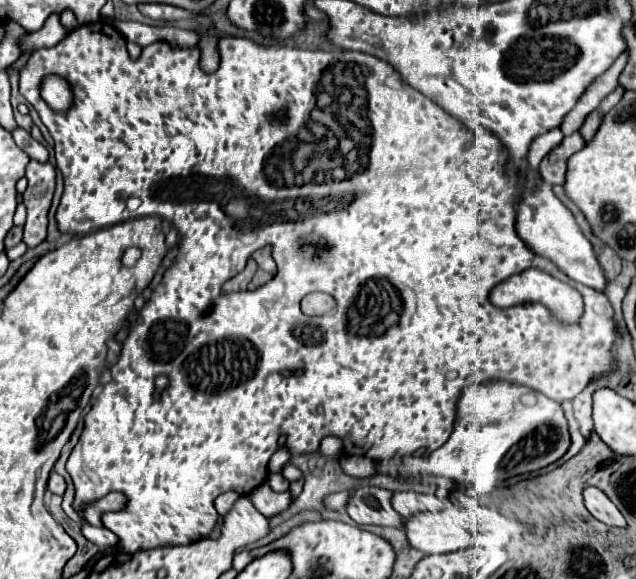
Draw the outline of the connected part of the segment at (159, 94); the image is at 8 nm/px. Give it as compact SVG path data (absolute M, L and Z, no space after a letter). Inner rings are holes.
M97 20L97 22L91 22L91 24L83 24L75 30L71 30L67 34L67 38L63 38L63 42L59 42L57 46L53 46L51 50L37 50L35 54L29 56L27 64L19 70L19 92L23 94L23 98L33 104L33 108L39 112L41 116L41 122L49 128L53 140L55 140L55 158L57 158L57 168L63 172L63 180L65 180L65 192L63 192L63 198L61 198L61 204L57 208L57 224L59 224L59 230L61 232L71 232L71 234L89 234L89 232L95 232L99 228L105 228L105 226L113 226L117 222L125 222L129 220L129 216L161 216L165 220L171 220L173 226L181 232L183 240L181 240L181 246L179 246L179 254L177 254L177 260L175 264L165 272L161 284L155 288L155 292L151 294L151 300L147 300L147 304L141 308L141 324L133 326L131 328L131 334L127 336L127 340L123 342L123 348L121 348L121 354L119 354L119 362L115 366L111 366L111 376L113 380L109 384L103 386L101 394L95 398L95 404L91 406L89 414L85 416L85 428L83 428L83 434L77 442L77 446L73 448L69 460L67 460L67 472L71 474L71 480L75 484L75 490L77 490L77 496L75 496L75 510L81 512L83 504L89 504L97 498L103 498L107 496L109 492L121 492L127 496L127 504L125 508L121 508L115 512L105 512L102 515L102 521L105 523L105 528L111 530L117 538L119 538L119 546L127 552L139 552L139 550L149 550L149 548L155 548L155 546L179 546L179 544L191 544L191 542L197 542L199 538L207 538L211 534L211 530L215 528L217 524L217 510L213 506L215 498L223 492L229 492L229 490L235 490L235 492L241 492L241 494L249 494L251 490L255 490L261 482L265 482L265 474L267 474L267 462L269 458L275 454L275 450L279 448L277 444L277 438L281 434L287 436L287 450L291 452L291 456L299 456L299 454L311 454L311 452L317 452L321 440L325 436L337 436L341 438L343 442L343 450L345 454L349 456L365 456L365 458L371 458L375 462L383 462L383 460L393 460L393 458L401 458L401 456L409 456L409 454L417 454L419 450L425 450L425 452L433 452L437 448L441 448L451 432L453 432L453 422L455 422L455 412L457 412L457 400L461 396L461 390L469 384L483 384L483 382L489 382L489 380L503 380L503 382L509 382L509 384L519 384L519 386L527 386L531 390L537 390L545 396L549 396L551 400L555 402L565 402L565 400L573 400L589 382L593 382L595 378L601 378L601 376L607 376L609 372L615 372L617 370L617 362L615 362L615 354L613 354L613 346L619 338L619 330L615 326L615 318L613 318L613 308L607 300L607 296L603 292L595 292L593 288L587 288L571 278L567 278L551 260L543 258L543 256L537 256L535 252L531 252L531 248L517 236L515 232L515 218L517 218L517 202L521 198L523 192L527 192L527 180L525 176L519 172L519 170L511 170L507 168L509 166L509 154L505 150L505 146L501 144L501 140L493 134L493 132L487 132L485 138L475 138L475 134L465 126L461 124L457 118L453 118L451 114L447 114L439 104L435 104L431 98L423 96L419 90L411 88L401 76L399 72L395 74L393 66L385 60L379 60L371 54L363 54L363 52L343 52L343 50L331 50L331 52L325 52L325 50L293 50L293 48L287 48L287 46L261 46L261 44L255 44L253 40L249 38L219 38L217 40L217 50L219 50L219 68L213 72L213 74L207 74L201 70L199 66L199 56L201 56L201 50L199 46L193 46L193 48L171 48L167 42L155 42L155 44L149 44L141 50L139 58L137 60L129 60L129 54L127 54L127 48L125 48L125 38L121 32L117 32L117 28L109 22L103 22L103 20ZM47 74L67 74L67 84L73 88L73 102L71 102L71 108L67 112L53 112L47 102L41 98L41 82ZM285 108L287 110L287 120L285 122L277 122L277 120L271 120L271 110L281 110ZM123 192L125 196L137 196L141 198L141 206L135 210L135 212L129 212L123 202L117 200L117 194ZM245 232L253 232L257 234L257 240L253 244L243 244L241 242L241 234ZM263 246L271 246L271 252L279 252L279 270L277 274L269 280L269 284L253 290L253 292L233 292L233 294L221 294L221 286L237 276L243 268L245 268L245 262L249 258L249 250L259 250ZM527 268L539 268L547 274L551 274L553 278L559 278L561 282L567 282L569 286L573 286L581 296L583 296L583 302L585 302L585 312L581 316L581 320L577 324L569 324L569 326L563 326L543 304L539 302L525 302L525 304L517 304L517 306L511 306L511 308L497 308L489 302L489 292L503 280L507 280L509 276L513 274L519 274ZM311 292L325 292L325 294L331 294L335 300L337 300L337 310L333 314L327 314L327 316L317 316L317 318L311 318L311 316L305 316L301 310L299 310L299 302L303 296L311 294ZM203 306L215 306L209 314L203 314ZM159 376L167 376L169 384L157 394L157 388L155 388L155 380Z

